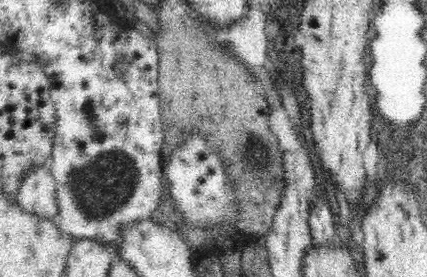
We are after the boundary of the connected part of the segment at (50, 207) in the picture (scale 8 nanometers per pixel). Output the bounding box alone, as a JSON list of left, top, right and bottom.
[16,164,58,220]

